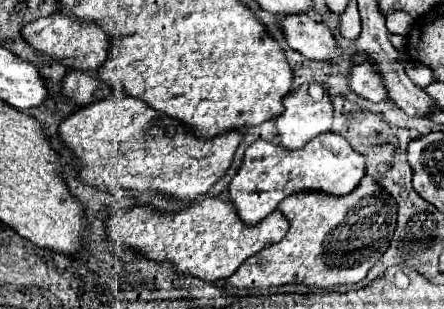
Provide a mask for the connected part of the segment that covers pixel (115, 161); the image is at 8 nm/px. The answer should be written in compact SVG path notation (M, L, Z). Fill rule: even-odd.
M110 96L70 114L58 128L60 140L78 160L78 180L112 194L160 192L186 204L206 194L230 168L240 134L200 140L174 118L150 110L142 100ZM164 132L172 136L166 138ZM144 144L144 146L140 146Z

